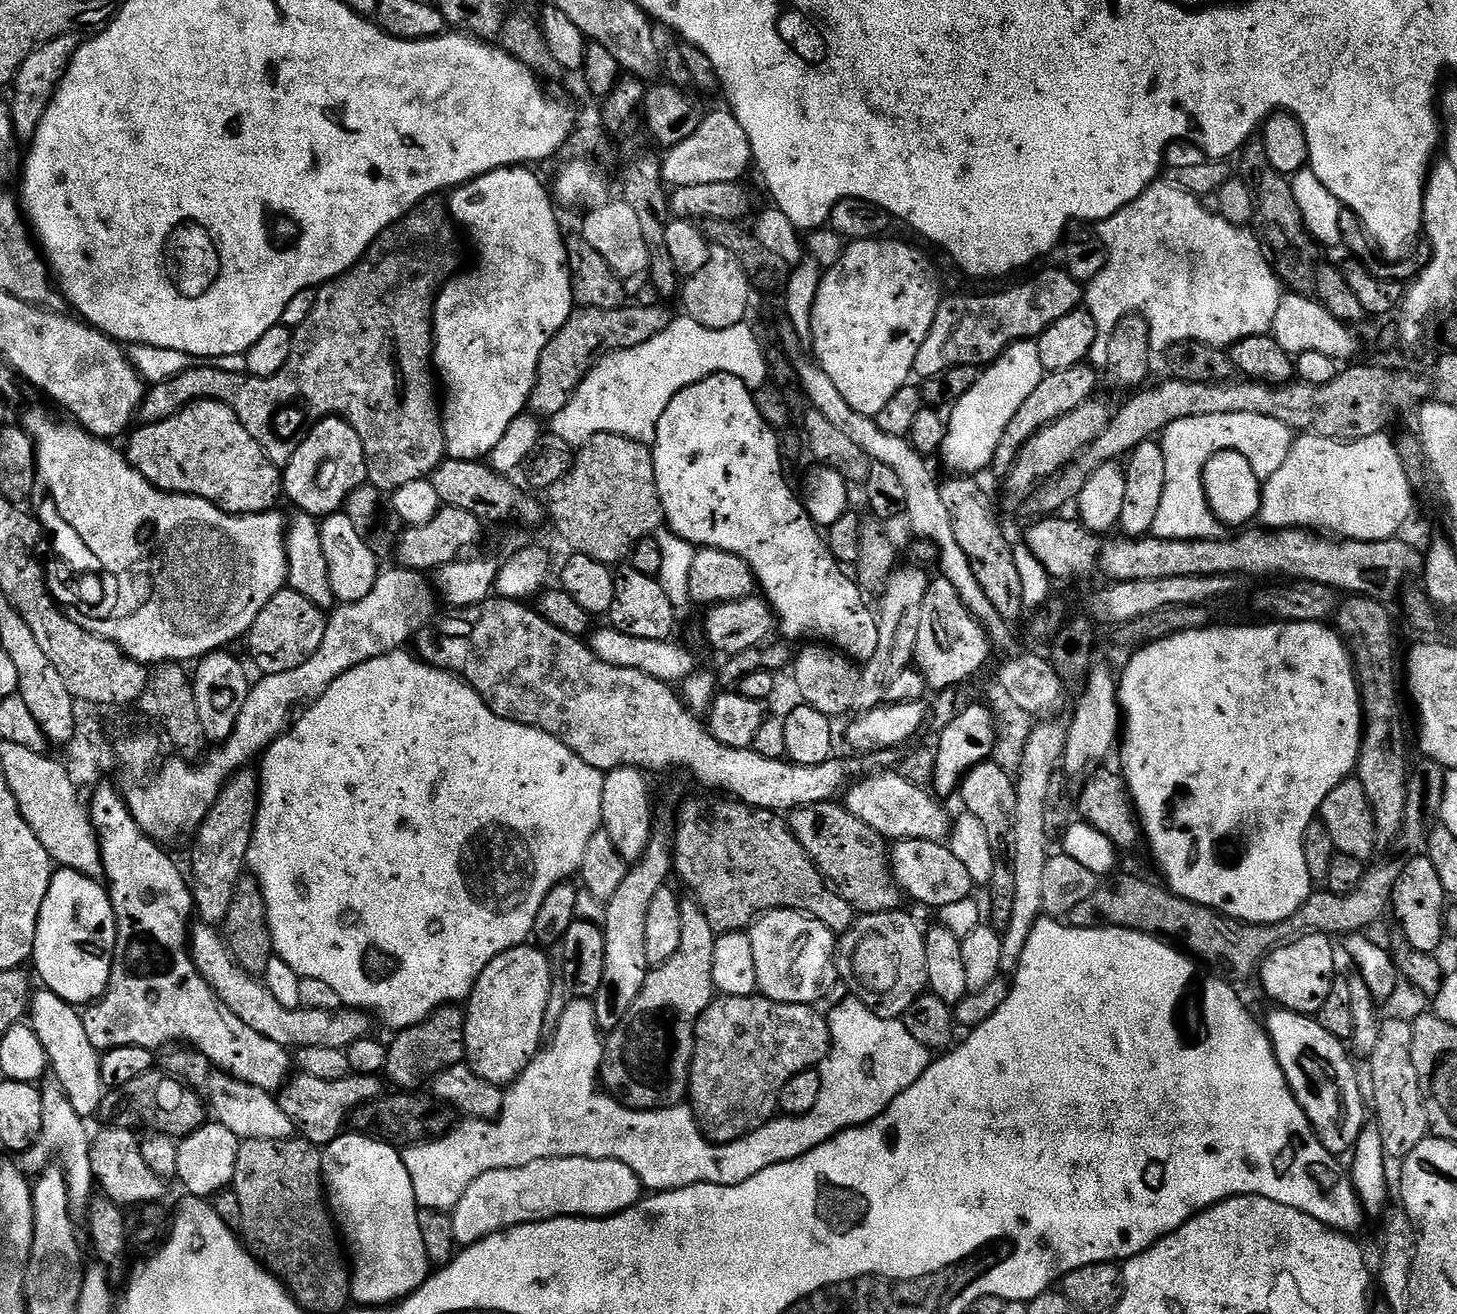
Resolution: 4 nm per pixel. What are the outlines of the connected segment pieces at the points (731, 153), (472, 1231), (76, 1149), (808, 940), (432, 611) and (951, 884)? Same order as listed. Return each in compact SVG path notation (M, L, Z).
M731 111L711 112L705 115L704 121L698 126L690 138L671 145L667 149L668 157L664 156L663 178L665 185L672 188L682 186L699 186L706 182L737 182L753 167L752 147L746 138L746 130L733 116Z
M546 1158L535 1160L526 1166L490 1170L482 1178L474 1178L462 1194L450 1215L452 1230L457 1245L467 1246L493 1236L495 1232L505 1232L520 1224L537 1224L543 1220L557 1220L559 1216L617 1216L620 1212L633 1208L642 1196L642 1185L638 1174L630 1170L620 1160L595 1160L594 1158Z
M55 1082L41 1091L42 1130L40 1138L28 1149L26 1159L35 1170L49 1167L52 1155L60 1155L59 1163L64 1172L64 1181L68 1183L68 1199L73 1213L84 1214L88 1211L88 1201L94 1194L94 1177L92 1174L92 1158L90 1155L90 1132L84 1129L86 1120L75 1113L73 1106L64 1096L63 1090Z
M775 908L766 912L750 929L754 946L754 970L758 970L756 986L759 995L768 996L774 1002L787 1004L819 1005L819 1000L838 984L838 964L834 957L838 952L837 933L831 932L822 922L796 912L793 908Z
M396 566L393 572L381 571L376 577L374 590L370 590L370 594L366 594L366 598L362 598L358 602L340 604L328 616L326 638L322 638L322 646L318 646L318 650L306 662L302 662L302 666L298 666L294 670L286 670L286 674L261 675L259 677L260 681L257 684L255 681L249 687L248 697L238 714L238 722L228 740L223 741L219 746L213 747L216 749L210 754L208 752L199 762L189 762L183 758L175 758L176 760L168 761L165 759L159 765L155 775L147 781L149 784L145 788L136 788L132 793L127 793L128 809L132 811L132 817L138 822L141 830L151 840L157 842L176 840L179 836L186 835L187 832L188 835L195 833L201 822L206 818L206 814L210 814L218 794L224 788L224 785L228 783L228 779L234 773L239 772L241 768L249 767L256 755L257 759L261 754L267 752L269 746L288 731L294 720L292 711L296 707L299 709L301 706L316 700L322 694L326 694L328 687L342 674L346 674L346 670L354 670L354 666L362 666L362 662L370 662L379 656L385 656L387 652L403 649L407 645L404 644L407 640L409 643L417 632L421 632L423 628L427 628L432 623L438 612L436 600L438 604L437 593L425 573L403 566Z
M898 840L891 845L892 879L901 893L928 908L939 910L971 897L974 885L966 866L954 858L951 847L939 840Z

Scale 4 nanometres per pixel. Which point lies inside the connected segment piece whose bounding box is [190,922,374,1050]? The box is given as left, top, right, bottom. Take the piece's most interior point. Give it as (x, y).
(243, 993)

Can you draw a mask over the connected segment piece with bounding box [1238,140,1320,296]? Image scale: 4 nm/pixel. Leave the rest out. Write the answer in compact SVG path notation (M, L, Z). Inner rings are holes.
M1252 140L1245 144L1239 153L1239 160L1238 176L1250 191L1253 212L1251 223L1255 235L1261 241L1264 257L1289 291L1300 295L1311 295L1316 289L1320 248L1308 232L1302 210L1293 194L1291 181L1274 168L1263 141Z

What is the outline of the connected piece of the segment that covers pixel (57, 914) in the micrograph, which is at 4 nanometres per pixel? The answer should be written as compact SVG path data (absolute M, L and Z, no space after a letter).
M57 867L52 873L50 890L46 890L42 910L38 914L36 937L30 957L31 963L36 963L40 984L68 1004L87 1006L104 995L106 986L110 982L114 949L116 949L116 915L112 909L112 899L108 896L107 887L99 879L83 876L69 868Z

